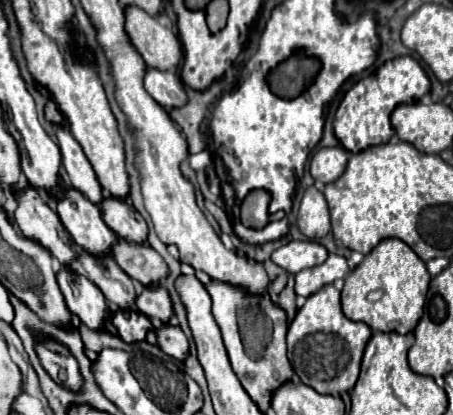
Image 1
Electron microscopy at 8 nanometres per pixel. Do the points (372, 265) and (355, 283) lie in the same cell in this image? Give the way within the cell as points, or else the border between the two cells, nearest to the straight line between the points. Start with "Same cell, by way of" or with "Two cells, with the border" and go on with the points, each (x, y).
Same cell, by way of (360, 272)

